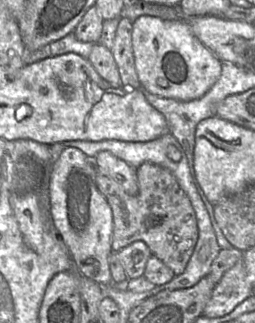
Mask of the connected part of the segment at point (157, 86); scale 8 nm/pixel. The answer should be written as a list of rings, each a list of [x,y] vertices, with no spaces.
[[[139,16],[133,21],[132,48],[140,89],[163,98],[180,101],[200,98],[221,75],[222,62],[194,35],[188,20]]]

